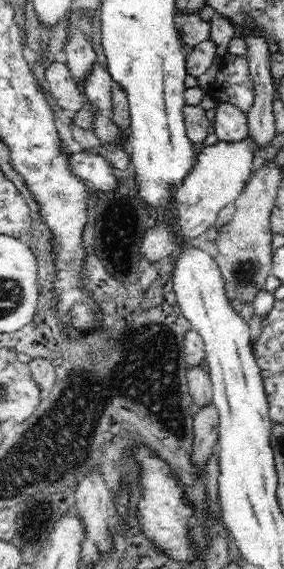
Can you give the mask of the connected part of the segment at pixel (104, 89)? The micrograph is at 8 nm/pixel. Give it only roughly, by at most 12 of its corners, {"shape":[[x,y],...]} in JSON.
{"shape":[[96,63],[85,82],[86,101],[109,114],[113,83]]}

